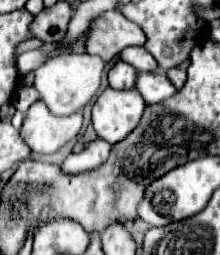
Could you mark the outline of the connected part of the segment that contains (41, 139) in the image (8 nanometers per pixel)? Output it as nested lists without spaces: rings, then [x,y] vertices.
[[[35,102],[25,114],[21,126],[21,138],[25,144],[39,154],[53,154],[67,142],[75,140],[83,124],[83,112],[69,116],[55,116],[49,112],[45,102]]]

